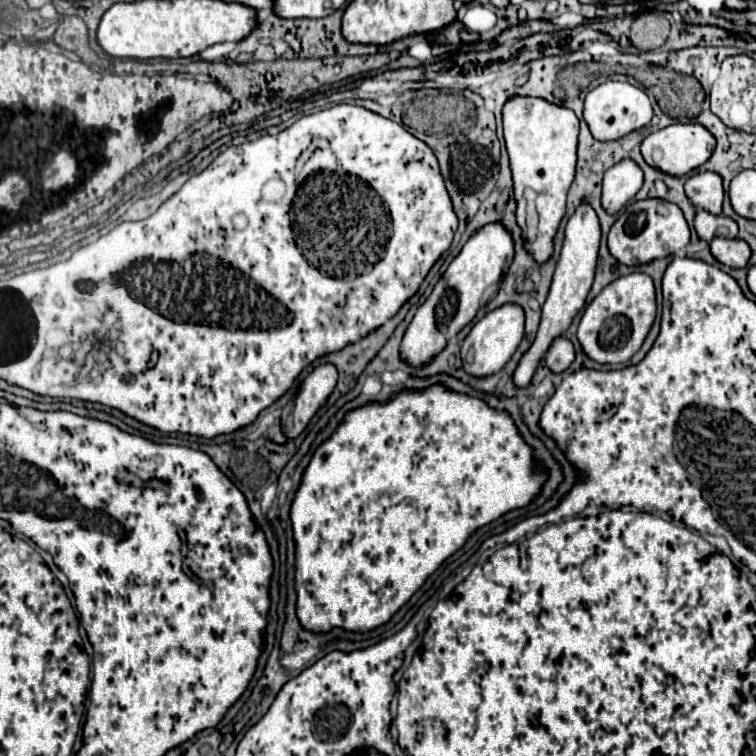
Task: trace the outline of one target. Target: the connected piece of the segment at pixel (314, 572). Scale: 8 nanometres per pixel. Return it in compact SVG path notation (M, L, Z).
M441 382L431 384L423 390L403 388L395 398L389 398L385 402L367 402L359 408L349 410L339 422L337 430L315 450L309 466L305 468L301 476L301 484L295 492L291 512L289 512L293 538L295 538L295 592L297 592L295 610L297 610L297 620L301 628L307 632L317 632L317 634L333 630L333 628L343 628L349 632L363 634L363 632L369 632L387 624L393 618L393 614L425 584L425 580L451 554L455 554L455 550L459 550L469 540L469 536L477 528L501 518L505 512L531 504L531 500L539 496L547 478L549 478L549 470L541 464L541 460L533 456L533 448L523 440L513 418L505 410L491 408L481 398L449 390Z

